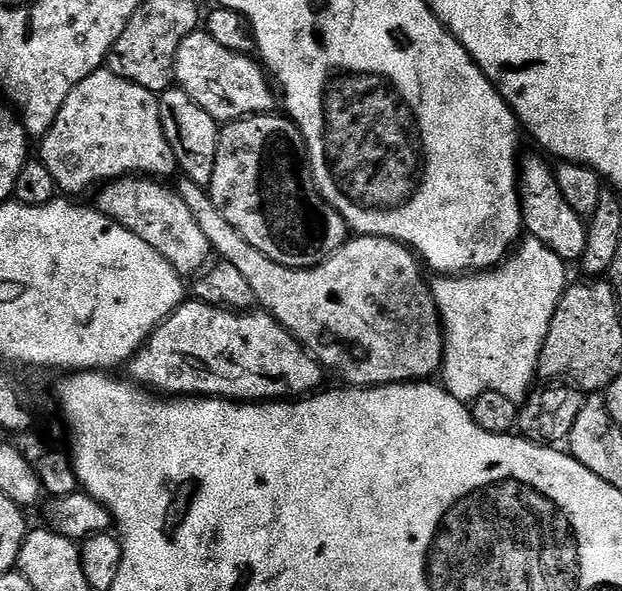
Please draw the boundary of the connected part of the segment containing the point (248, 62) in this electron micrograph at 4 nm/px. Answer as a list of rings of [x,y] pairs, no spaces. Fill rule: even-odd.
[[[202,28],[189,34],[184,44],[180,44],[174,76],[181,90],[188,92],[188,96],[192,96],[192,100],[196,100],[196,104],[200,104],[200,108],[204,108],[204,112],[219,124],[269,114],[275,109],[276,90],[267,71],[250,54],[237,54],[224,48],[224,44],[216,44],[216,40],[212,40],[212,36]]]

